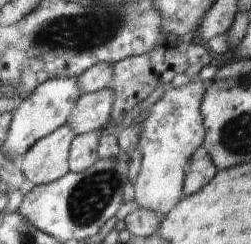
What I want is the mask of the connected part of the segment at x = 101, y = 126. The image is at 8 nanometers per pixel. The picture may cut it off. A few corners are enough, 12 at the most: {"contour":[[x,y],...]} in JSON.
{"contour":[[115,91],[84,92],[66,124],[75,135],[107,131]]}

